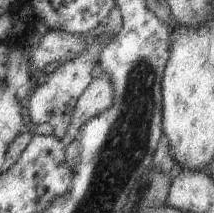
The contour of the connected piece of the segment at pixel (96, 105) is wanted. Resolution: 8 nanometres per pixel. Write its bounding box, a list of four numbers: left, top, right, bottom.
[60,71,114,149]

